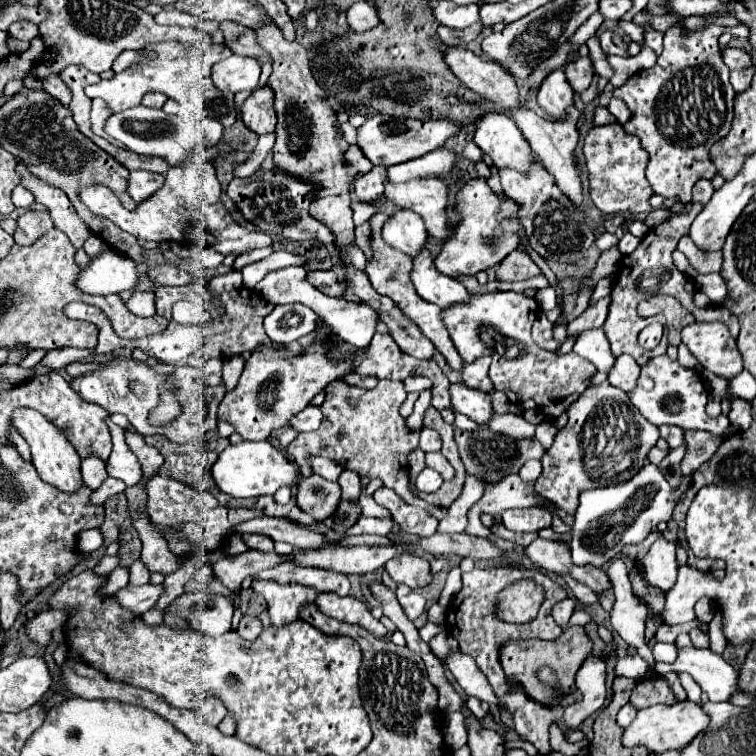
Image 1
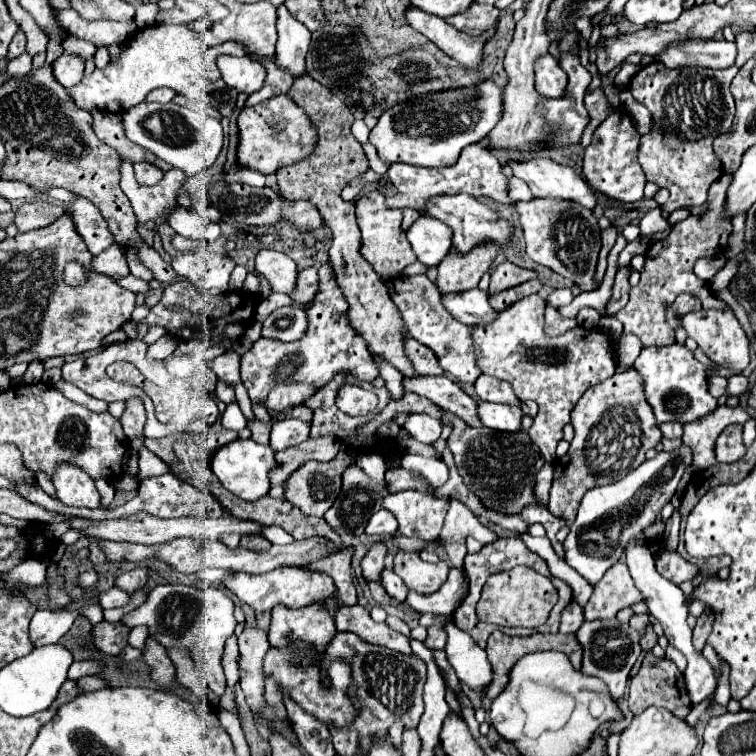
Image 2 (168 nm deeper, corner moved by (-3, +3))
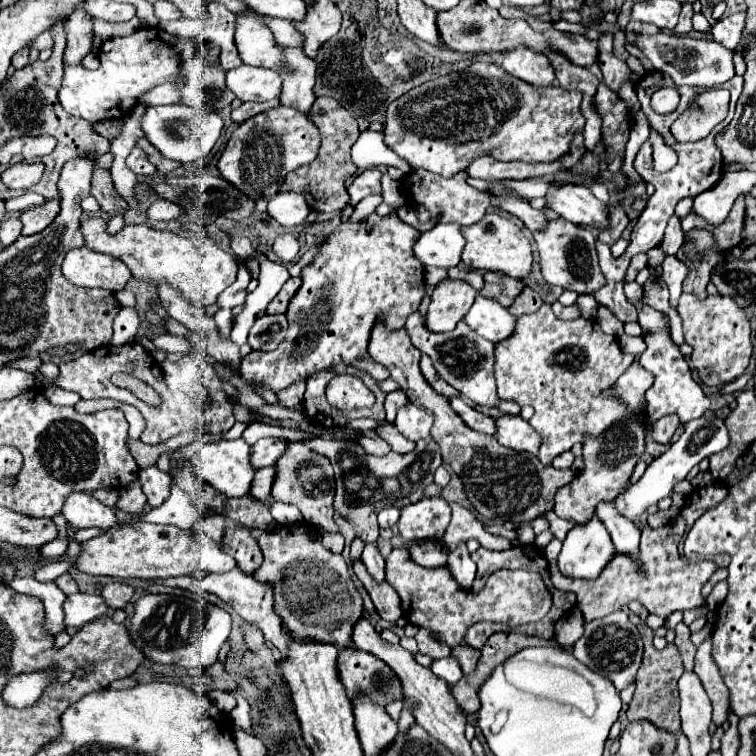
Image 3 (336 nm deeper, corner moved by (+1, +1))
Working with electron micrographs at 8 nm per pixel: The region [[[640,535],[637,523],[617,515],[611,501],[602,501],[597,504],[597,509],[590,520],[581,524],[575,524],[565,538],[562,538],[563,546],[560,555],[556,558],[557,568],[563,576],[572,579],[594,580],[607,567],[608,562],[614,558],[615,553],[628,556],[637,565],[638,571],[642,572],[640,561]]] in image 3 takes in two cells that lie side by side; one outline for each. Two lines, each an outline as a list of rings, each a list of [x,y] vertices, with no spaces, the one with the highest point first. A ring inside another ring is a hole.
[[[602,501],[597,504],[596,509],[600,520],[604,522],[611,540],[615,544],[616,553],[628,556],[633,563],[637,565],[638,571],[642,572],[642,562],[640,561],[640,535],[637,523],[625,519],[621,515],[617,515],[617,511],[613,508],[611,501]]]
[[[596,510],[590,517],[590,520],[581,524],[575,524],[570,532],[568,532],[568,535],[562,538],[562,541],[563,546],[556,561],[557,568],[567,578],[583,580],[594,580],[598,578],[616,553],[615,544],[611,540],[608,528],[600,520]]]

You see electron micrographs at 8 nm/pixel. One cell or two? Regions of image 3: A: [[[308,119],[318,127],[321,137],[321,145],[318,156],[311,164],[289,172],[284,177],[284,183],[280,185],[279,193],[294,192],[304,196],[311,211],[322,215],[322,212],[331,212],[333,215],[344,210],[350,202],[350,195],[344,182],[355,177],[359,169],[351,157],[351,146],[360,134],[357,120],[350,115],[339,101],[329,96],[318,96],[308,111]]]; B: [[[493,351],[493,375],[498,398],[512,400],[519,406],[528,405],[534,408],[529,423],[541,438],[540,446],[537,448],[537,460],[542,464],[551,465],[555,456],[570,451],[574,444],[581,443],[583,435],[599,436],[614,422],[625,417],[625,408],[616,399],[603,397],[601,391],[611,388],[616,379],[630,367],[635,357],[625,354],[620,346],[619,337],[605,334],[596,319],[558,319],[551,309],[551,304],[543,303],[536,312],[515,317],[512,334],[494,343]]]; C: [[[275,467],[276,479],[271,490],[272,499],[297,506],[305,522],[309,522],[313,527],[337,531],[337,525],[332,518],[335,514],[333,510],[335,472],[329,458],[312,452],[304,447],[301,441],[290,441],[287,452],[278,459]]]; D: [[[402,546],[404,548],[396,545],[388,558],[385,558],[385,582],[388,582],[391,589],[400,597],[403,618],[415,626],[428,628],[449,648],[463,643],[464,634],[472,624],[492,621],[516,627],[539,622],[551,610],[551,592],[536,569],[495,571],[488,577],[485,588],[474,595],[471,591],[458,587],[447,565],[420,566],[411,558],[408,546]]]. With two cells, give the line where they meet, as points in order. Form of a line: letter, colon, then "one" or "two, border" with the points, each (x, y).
A: one
B: one
C: one
D: one

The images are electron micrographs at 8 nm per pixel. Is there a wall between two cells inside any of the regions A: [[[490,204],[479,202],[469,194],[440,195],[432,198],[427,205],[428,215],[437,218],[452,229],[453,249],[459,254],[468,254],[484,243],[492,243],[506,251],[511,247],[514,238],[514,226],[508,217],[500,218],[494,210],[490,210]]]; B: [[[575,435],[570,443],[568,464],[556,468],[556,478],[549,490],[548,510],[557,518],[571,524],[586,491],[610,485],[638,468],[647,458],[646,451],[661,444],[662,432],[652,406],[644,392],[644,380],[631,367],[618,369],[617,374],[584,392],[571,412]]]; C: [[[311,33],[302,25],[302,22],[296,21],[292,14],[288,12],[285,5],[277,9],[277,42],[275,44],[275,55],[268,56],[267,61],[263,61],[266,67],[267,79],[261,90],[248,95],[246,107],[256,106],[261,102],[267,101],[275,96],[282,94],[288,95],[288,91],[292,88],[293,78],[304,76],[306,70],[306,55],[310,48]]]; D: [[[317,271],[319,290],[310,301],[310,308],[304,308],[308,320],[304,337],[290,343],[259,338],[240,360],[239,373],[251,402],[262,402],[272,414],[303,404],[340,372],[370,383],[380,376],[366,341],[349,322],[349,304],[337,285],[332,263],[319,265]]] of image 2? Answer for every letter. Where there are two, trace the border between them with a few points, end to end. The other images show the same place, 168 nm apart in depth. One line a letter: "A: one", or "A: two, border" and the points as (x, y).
A: one
B: one
C: two, border (271, 56), (280, 67), (293, 77)
D: one

